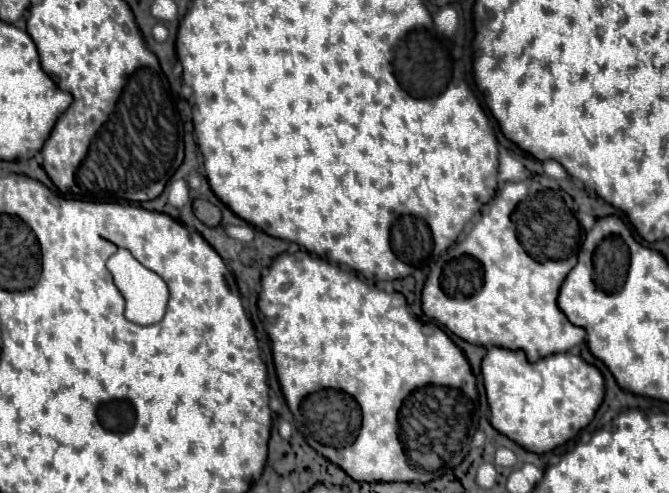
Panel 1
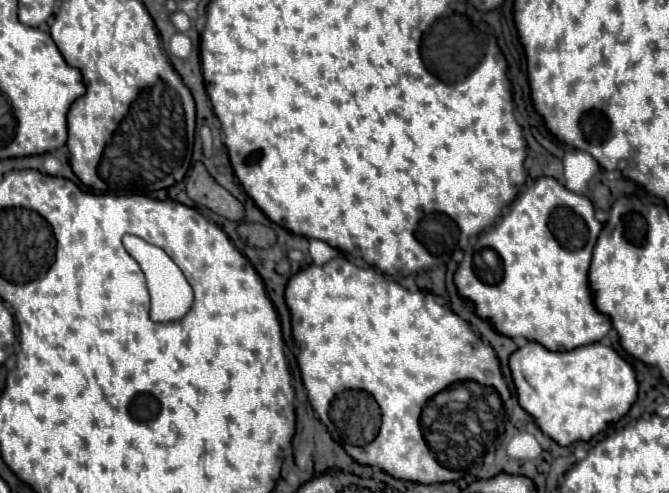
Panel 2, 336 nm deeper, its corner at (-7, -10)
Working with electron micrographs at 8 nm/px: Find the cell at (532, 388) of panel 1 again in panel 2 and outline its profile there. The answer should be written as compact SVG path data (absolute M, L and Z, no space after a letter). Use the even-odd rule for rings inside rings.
M528 342L510 356L508 366L518 404L560 446L588 442L608 424L618 422L638 396L632 366L616 350L598 342L570 352L550 352L536 342Z

